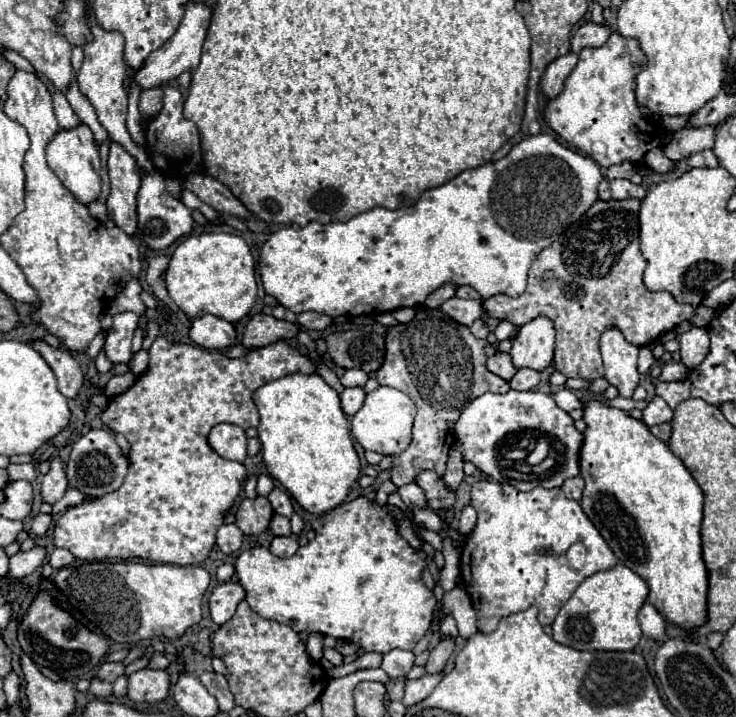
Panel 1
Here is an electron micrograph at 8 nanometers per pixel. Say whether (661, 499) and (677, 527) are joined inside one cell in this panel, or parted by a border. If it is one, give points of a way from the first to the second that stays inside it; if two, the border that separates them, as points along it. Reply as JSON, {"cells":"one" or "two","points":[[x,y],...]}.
{"cells":"one","points":[[678,526]]}

